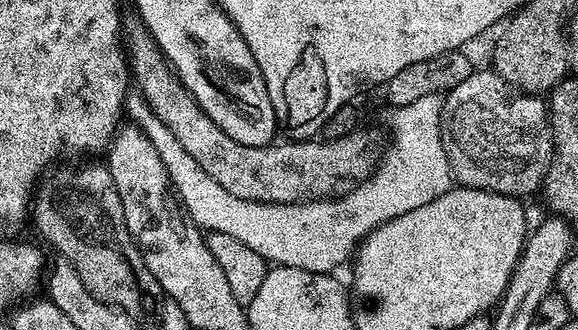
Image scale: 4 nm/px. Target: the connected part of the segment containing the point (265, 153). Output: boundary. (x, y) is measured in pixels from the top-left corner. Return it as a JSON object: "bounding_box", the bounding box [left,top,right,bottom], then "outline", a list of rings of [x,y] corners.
{"bounding_box":[126,24,386,204],"outline":[[[136,24],[129,34],[127,31],[126,50],[130,55],[131,77],[135,83],[137,80],[139,93],[147,100],[151,110],[170,128],[174,136],[178,136],[182,148],[186,148],[186,152],[190,152],[190,156],[198,160],[198,165],[202,167],[202,172],[206,172],[206,176],[218,180],[218,184],[222,184],[226,192],[242,200],[294,204],[295,202],[321,202],[323,198],[341,198],[343,194],[348,194],[355,186],[361,186],[367,178],[371,178],[382,161],[386,149],[385,139],[384,142],[380,139],[378,131],[364,130],[365,128],[357,128],[352,134],[327,140],[283,140],[284,142],[277,141],[270,146],[238,144],[238,140],[234,140],[234,136],[226,136],[226,132],[222,132],[222,128],[218,128],[218,124],[214,124],[214,120],[206,116],[198,100],[190,96],[190,92],[180,83],[168,59],[164,57],[158,44],[143,25]]]}

